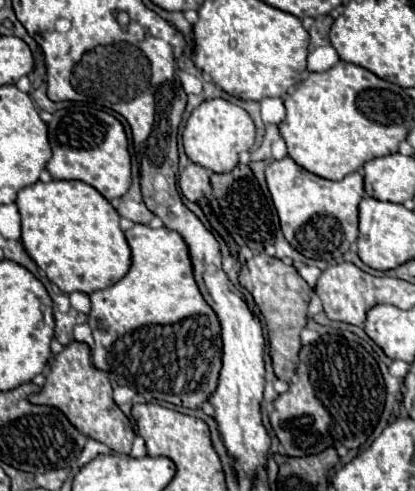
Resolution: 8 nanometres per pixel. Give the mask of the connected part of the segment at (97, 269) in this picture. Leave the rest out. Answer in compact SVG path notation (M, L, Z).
M48 181L24 187L16 205L22 215L22 243L36 265L48 271L48 279L64 293L92 293L120 281L130 265L132 253L120 229L120 215L92 185L82 181Z

